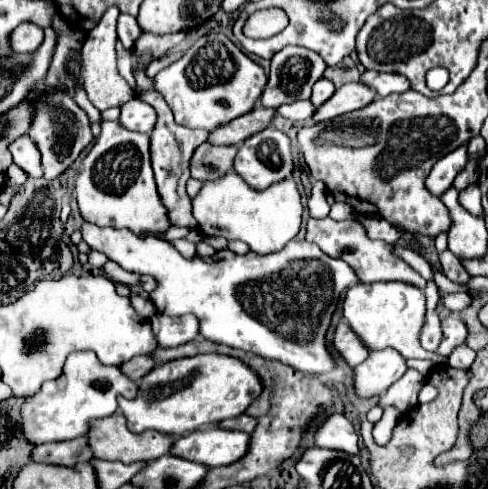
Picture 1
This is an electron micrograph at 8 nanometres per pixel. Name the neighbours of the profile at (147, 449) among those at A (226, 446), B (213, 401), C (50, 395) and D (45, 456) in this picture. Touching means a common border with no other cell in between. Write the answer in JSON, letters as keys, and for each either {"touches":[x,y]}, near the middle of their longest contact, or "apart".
{"A":{"touches":[171,445]},"B":{"touches":[143,431]},"C":{"touches":[99,419]},"D":{"touches":[89,446]}}

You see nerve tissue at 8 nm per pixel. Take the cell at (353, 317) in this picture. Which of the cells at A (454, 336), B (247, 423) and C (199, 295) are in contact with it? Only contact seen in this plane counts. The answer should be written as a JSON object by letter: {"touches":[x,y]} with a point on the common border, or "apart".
{"A":{"touches":[440,356]},"B":"apart","C":{"touches":[352,286]}}

